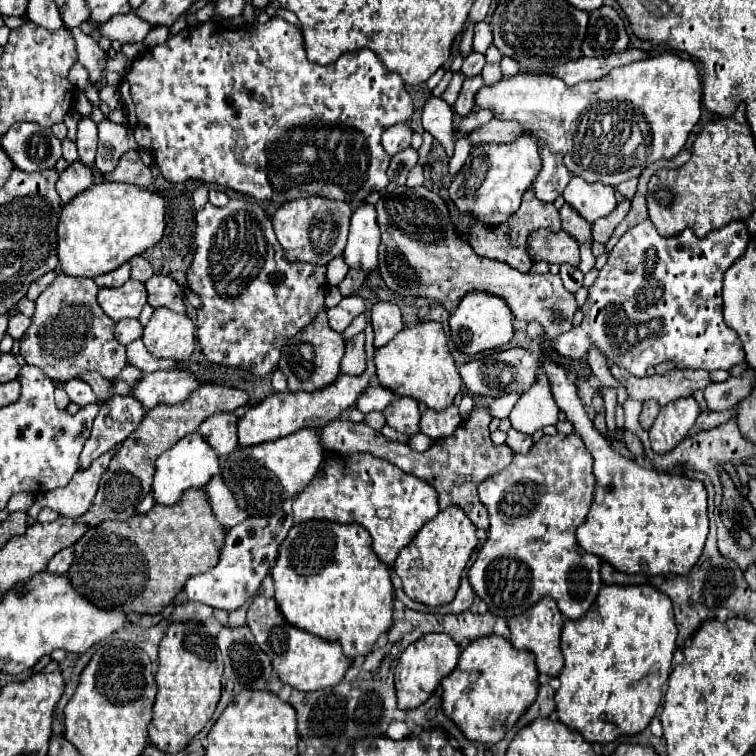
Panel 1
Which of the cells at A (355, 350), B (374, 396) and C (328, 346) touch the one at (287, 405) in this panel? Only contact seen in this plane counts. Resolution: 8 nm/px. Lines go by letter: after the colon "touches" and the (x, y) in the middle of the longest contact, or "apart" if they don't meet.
A: touches (365, 359)
B: touches (362, 393)
C: touches (314, 389)

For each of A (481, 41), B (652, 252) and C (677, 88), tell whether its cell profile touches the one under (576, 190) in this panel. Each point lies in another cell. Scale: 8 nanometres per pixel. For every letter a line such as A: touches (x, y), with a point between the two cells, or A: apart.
A: apart
B: apart
C: touches (592, 182)

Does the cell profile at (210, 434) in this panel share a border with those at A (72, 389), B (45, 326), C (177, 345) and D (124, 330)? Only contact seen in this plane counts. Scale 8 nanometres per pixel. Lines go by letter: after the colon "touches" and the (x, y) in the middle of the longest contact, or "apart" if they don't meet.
A: apart
B: apart
C: apart
D: apart

